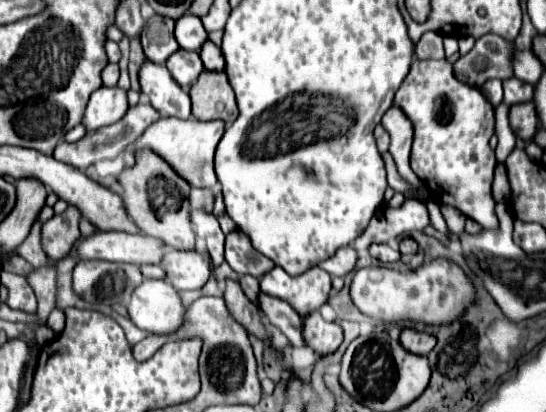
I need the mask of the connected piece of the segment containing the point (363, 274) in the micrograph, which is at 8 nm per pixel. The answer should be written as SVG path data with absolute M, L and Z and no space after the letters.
M438 258L414 272L376 266L360 268L350 282L350 298L360 312L378 320L412 318L428 324L446 324L458 318L464 306L474 300L474 286L456 264Z

